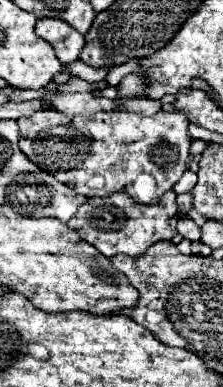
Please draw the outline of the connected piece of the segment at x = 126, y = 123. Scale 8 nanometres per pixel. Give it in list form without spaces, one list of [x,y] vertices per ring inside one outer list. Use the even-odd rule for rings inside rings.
[[[34,112],[16,120],[20,128],[20,150],[44,172],[50,172],[58,182],[72,186],[86,198],[110,196],[114,192],[126,192],[138,204],[156,204],[158,198],[172,190],[178,178],[186,170],[190,138],[188,120],[180,112],[158,112],[154,116],[142,116],[134,112],[98,112],[92,116],[68,116],[62,112]]]

